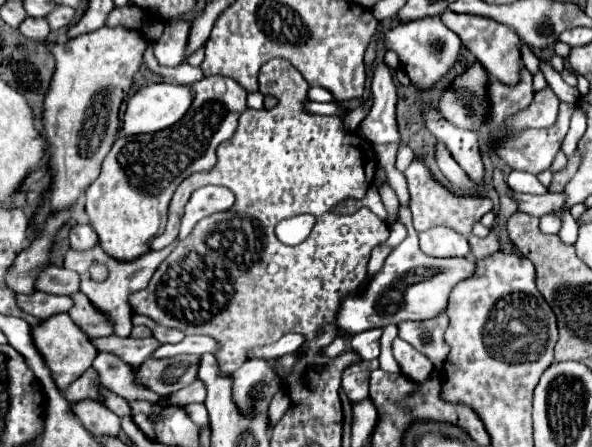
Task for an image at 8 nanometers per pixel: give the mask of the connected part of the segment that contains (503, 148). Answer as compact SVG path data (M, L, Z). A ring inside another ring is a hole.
M561 103L559 105L559 117L557 117L557 123L553 127L547 127L547 129L531 129L531 131L519 133L519 135L505 135L501 139L501 143L497 145L497 149L495 149L495 155L501 157L511 169L527 171L527 173L533 173L533 175L543 173L545 169L551 167L557 151L561 149L561 143L565 139L567 129L569 129L569 119L571 119L573 111L575 111L575 105Z

